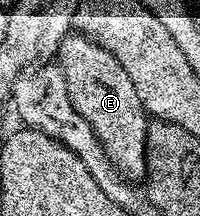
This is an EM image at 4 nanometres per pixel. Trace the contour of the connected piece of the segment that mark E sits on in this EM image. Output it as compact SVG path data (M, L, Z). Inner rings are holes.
M69 34L60 43L58 63L66 78L66 94L74 110L90 122L106 158L121 176L132 182L139 181L139 176L141 179L146 173L144 159L150 117L138 98L138 90L134 90L134 82L130 82L130 74L122 70L122 62L93 37Z

